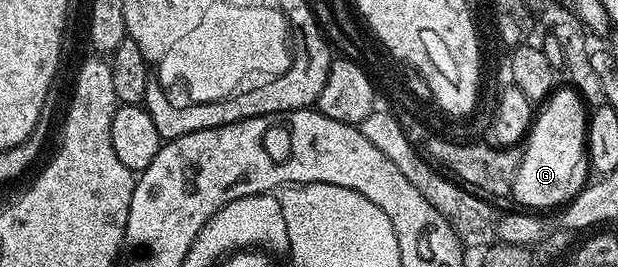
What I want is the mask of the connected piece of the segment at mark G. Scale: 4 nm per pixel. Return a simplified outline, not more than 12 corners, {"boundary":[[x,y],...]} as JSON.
{"boundary":[[574,89],[539,104],[511,198],[556,207],[589,182],[589,112]]}

